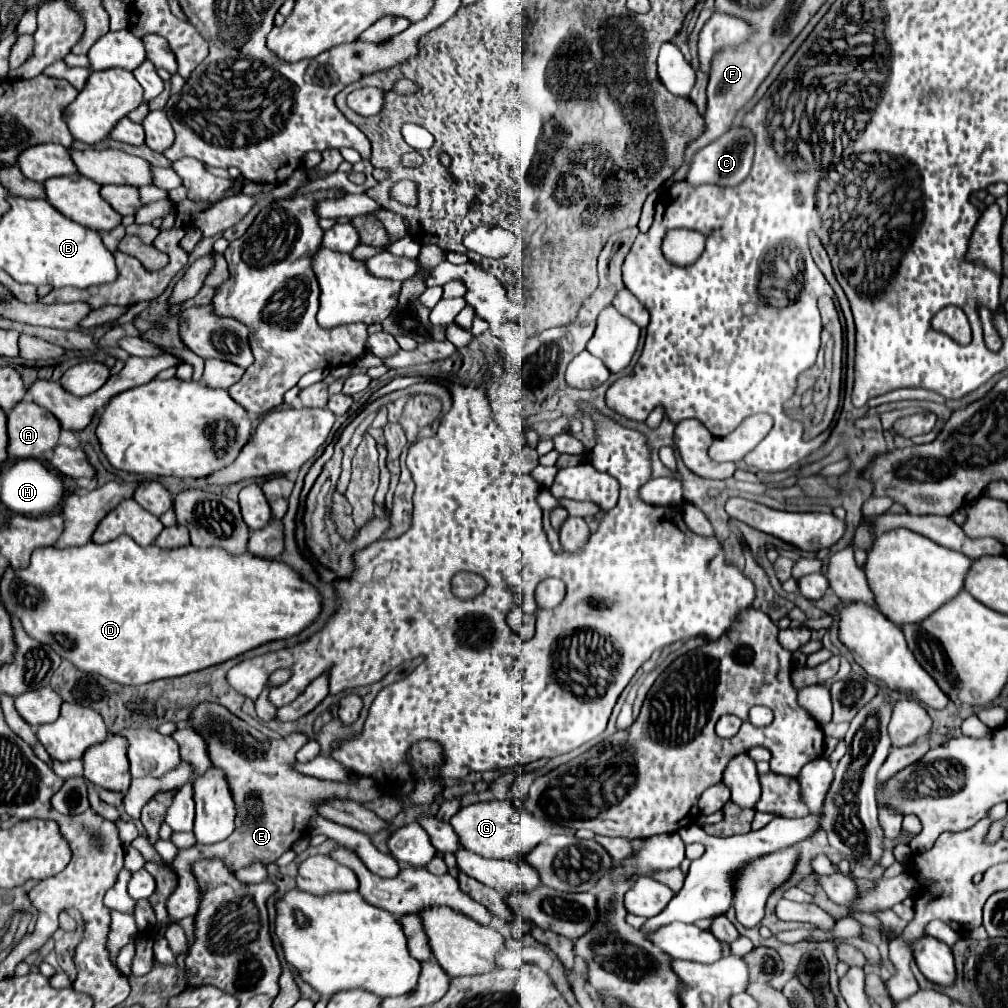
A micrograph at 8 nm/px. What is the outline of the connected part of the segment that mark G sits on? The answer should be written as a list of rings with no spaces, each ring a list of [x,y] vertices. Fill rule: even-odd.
[[[490,800],[462,806],[452,818],[450,826],[454,828],[458,842],[464,850],[480,854],[482,858],[506,858],[520,860],[528,850],[538,846],[550,836],[550,830],[544,820],[534,818],[528,810],[516,810],[510,800]]]

